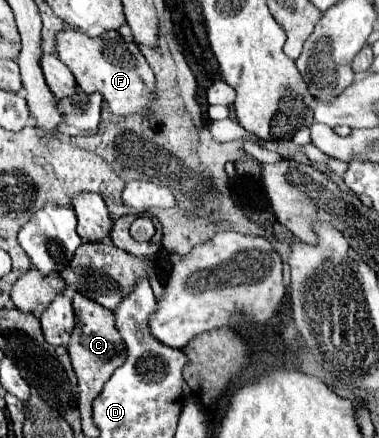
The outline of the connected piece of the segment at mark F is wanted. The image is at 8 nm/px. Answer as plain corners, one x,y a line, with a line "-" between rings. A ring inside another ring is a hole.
63,30
57,40
59,60
73,72
79,88
85,94
99,92
115,116
131,116
151,110
155,98
155,74
147,64
145,56
139,52
135,42
125,40
119,32
107,32
99,38
87,38
77,30

